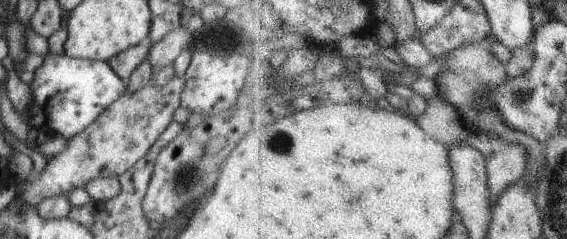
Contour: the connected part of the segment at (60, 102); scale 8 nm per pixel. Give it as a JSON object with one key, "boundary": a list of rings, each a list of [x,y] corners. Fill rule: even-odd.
{"boundary":[[[46,54],[43,65],[34,74],[30,86],[33,101],[27,124],[33,127],[46,122],[56,132],[56,136],[68,139],[73,139],[73,135],[79,135],[83,129],[92,125],[111,103],[123,95],[127,86],[107,62],[74,58],[67,54],[59,57]]]}

